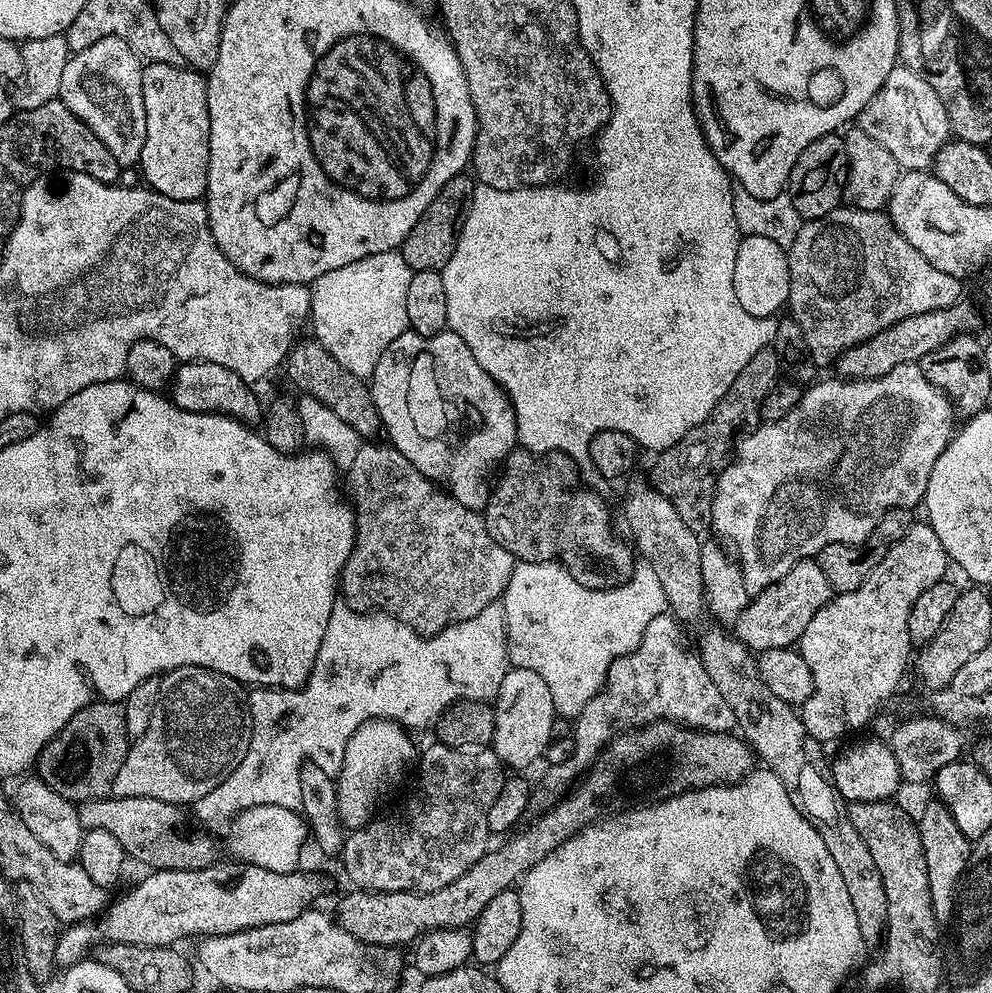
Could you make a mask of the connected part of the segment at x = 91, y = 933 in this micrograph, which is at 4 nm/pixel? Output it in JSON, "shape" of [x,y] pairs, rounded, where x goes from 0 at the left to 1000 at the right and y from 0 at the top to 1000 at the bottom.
{"shape":[[[219,868],[200,876],[159,874],[150,877],[150,882],[134,898],[108,913],[100,928],[70,931],[61,938],[56,954],[57,972],[66,976],[77,971],[86,966],[91,952],[104,947],[168,955],[189,943],[227,943],[260,933],[292,928],[311,917],[327,898],[327,886],[319,878],[277,878],[255,870],[233,869]]]}

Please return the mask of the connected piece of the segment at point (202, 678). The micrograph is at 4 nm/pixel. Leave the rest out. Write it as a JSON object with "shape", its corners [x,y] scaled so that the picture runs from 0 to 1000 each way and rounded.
{"shape":[[[179,671],[175,675],[164,678],[160,682],[161,702],[155,711],[155,723],[151,723],[151,731],[147,731],[147,739],[136,742],[135,748],[130,752],[127,763],[123,767],[123,775],[119,775],[118,781],[113,789],[113,801],[122,802],[123,804],[159,804],[163,808],[171,808],[178,812],[197,811],[200,804],[208,804],[212,796],[224,792],[236,775],[248,763],[248,755],[252,755],[252,743],[254,742],[254,724],[250,714],[250,697],[247,690],[241,689],[236,683],[224,679],[220,675],[212,675],[208,671]]]}

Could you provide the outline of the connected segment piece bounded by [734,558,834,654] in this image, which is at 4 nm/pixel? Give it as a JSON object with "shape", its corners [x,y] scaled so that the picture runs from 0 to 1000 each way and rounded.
{"shape":[[[822,563],[804,566],[788,583],[755,603],[746,615],[746,621],[740,625],[740,640],[762,659],[799,652],[821,618],[825,618],[825,614],[829,614],[829,610],[833,610],[840,599],[837,586],[833,586],[833,578],[829,578]]]}

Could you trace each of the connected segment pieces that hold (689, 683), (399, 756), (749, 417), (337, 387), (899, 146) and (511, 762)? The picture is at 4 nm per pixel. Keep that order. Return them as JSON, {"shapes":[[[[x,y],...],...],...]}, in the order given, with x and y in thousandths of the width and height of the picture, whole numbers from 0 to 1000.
{"shapes":[[[[669,616],[662,617],[659,625],[655,626],[649,635],[647,647],[635,660],[625,661],[617,666],[609,693],[580,722],[578,732],[579,759],[567,769],[551,772],[552,778],[545,783],[544,791],[541,789],[536,795],[536,803],[532,809],[533,819],[547,820],[551,818],[597,773],[614,746],[628,737],[636,737],[663,725],[684,728],[692,733],[714,738],[735,738],[741,734],[742,724],[739,715],[736,714],[723,691],[716,684],[716,680],[709,673],[707,662],[700,657],[698,659],[690,655],[684,650],[682,623],[674,617],[671,618]]],[[[371,725],[357,735],[339,785],[341,819],[348,835],[365,834],[372,829],[387,793],[397,789],[414,765],[416,768],[421,753],[410,740],[409,733],[396,725]]],[[[781,349],[764,352],[764,356],[760,356],[760,361],[752,365],[752,369],[748,369],[744,381],[740,381],[740,389],[732,393],[732,397],[722,406],[718,416],[700,433],[693,435],[684,446],[660,460],[661,468],[657,471],[657,479],[655,478],[656,486],[680,510],[688,526],[696,530],[700,539],[710,542],[718,536],[722,483],[734,467],[743,442],[742,437],[748,431],[758,433],[767,426],[768,405],[787,379],[788,364]]],[[[313,342],[299,345],[292,353],[288,364],[288,372],[293,385],[301,392],[300,395],[319,401],[321,405],[333,411],[339,419],[354,429],[365,443],[378,442],[386,432],[384,419],[377,409],[375,392],[372,386],[354,377],[346,371],[337,359],[320,343]]],[[[910,66],[897,70],[885,95],[881,95],[881,99],[877,99],[875,106],[867,112],[865,128],[877,135],[881,143],[893,147],[908,170],[916,173],[939,170],[940,160],[958,140],[956,116],[954,107],[950,107],[950,99],[942,95],[942,87],[938,87],[933,79]]],[[[513,672],[510,683],[506,683],[498,712],[500,726],[495,753],[505,768],[513,774],[516,772],[516,775],[528,775],[524,773],[532,773],[540,764],[544,765],[556,748],[554,731],[561,723],[558,703],[554,703],[554,691],[550,691],[550,687],[546,687],[538,675]]]]}

